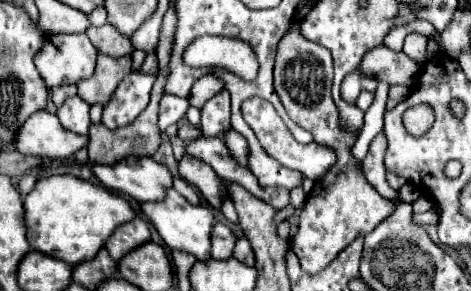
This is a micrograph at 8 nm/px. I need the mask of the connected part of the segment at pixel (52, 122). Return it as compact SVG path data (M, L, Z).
M36 112L28 118L28 124L20 130L16 138L16 150L40 158L70 158L78 150L86 148L90 142L88 136L78 136L62 128L60 120L54 114Z

